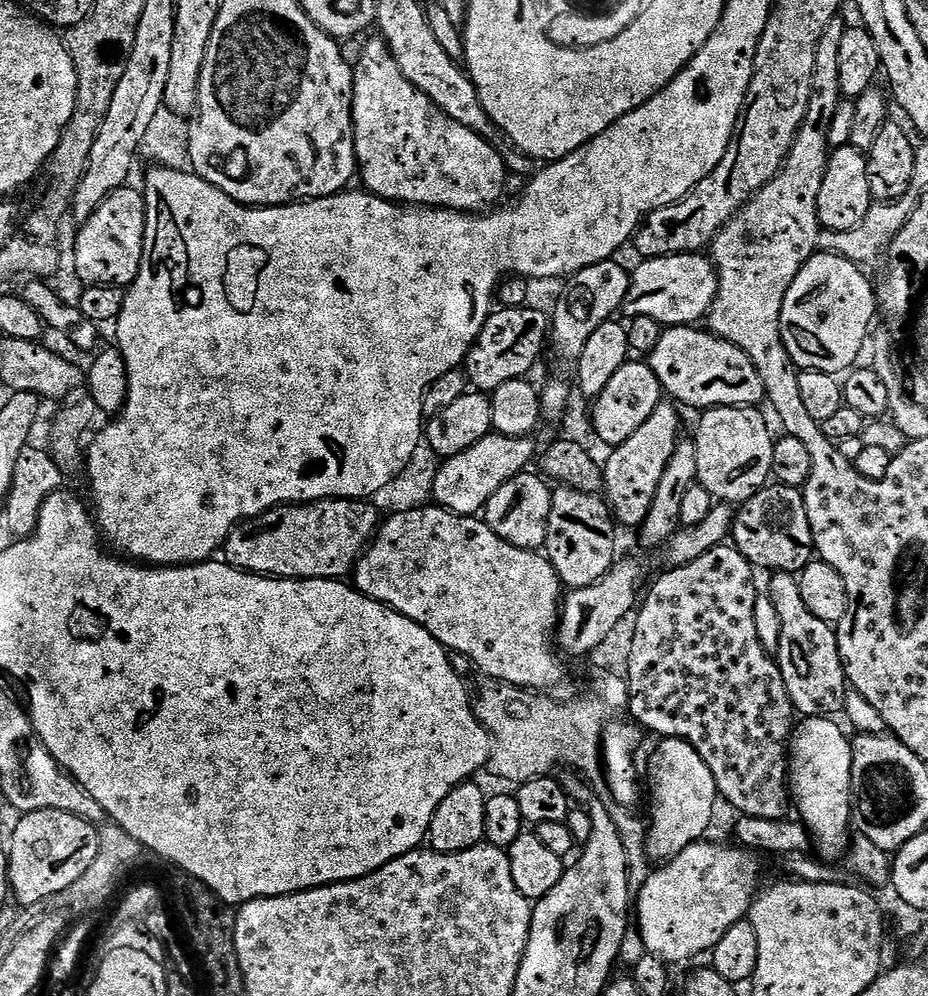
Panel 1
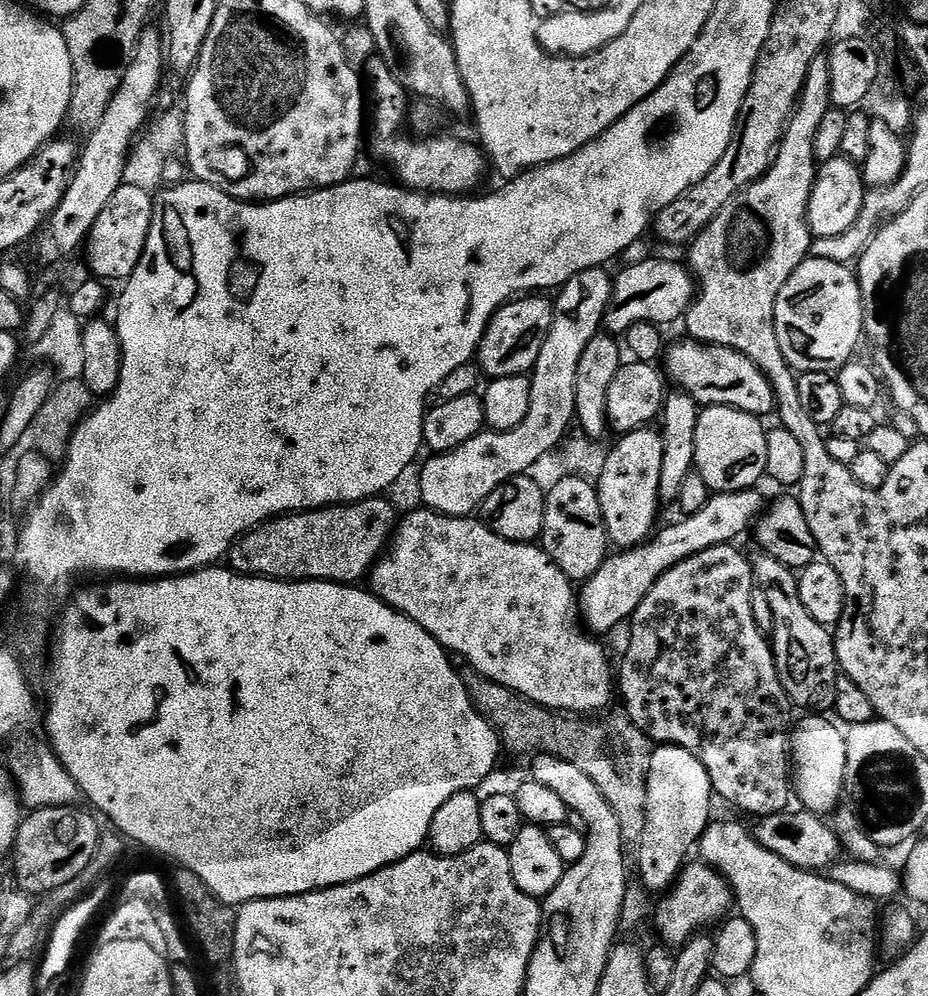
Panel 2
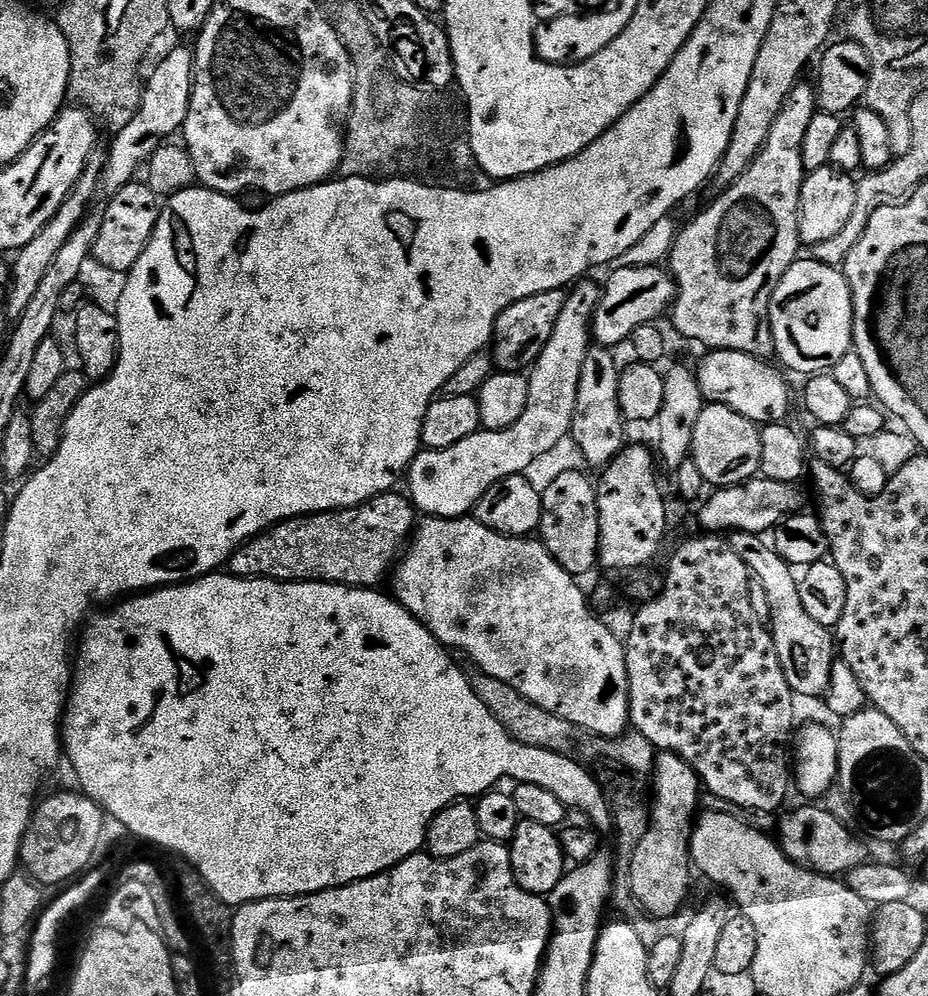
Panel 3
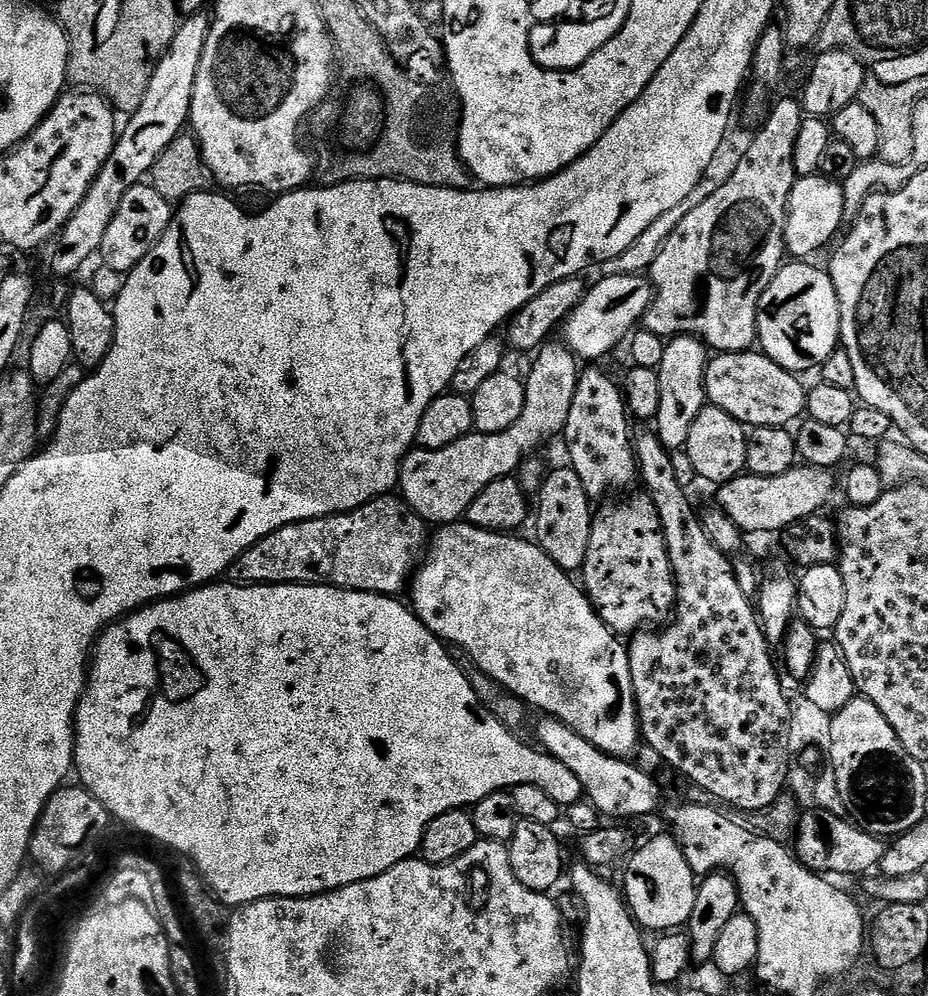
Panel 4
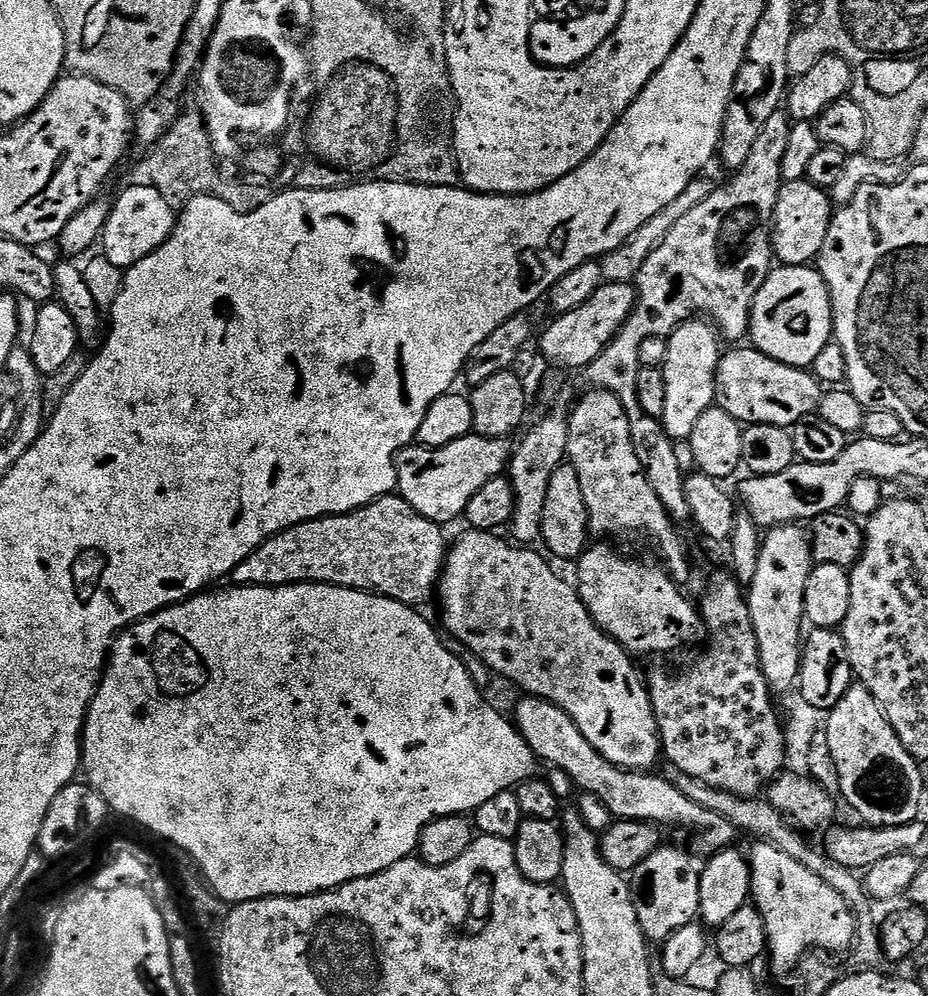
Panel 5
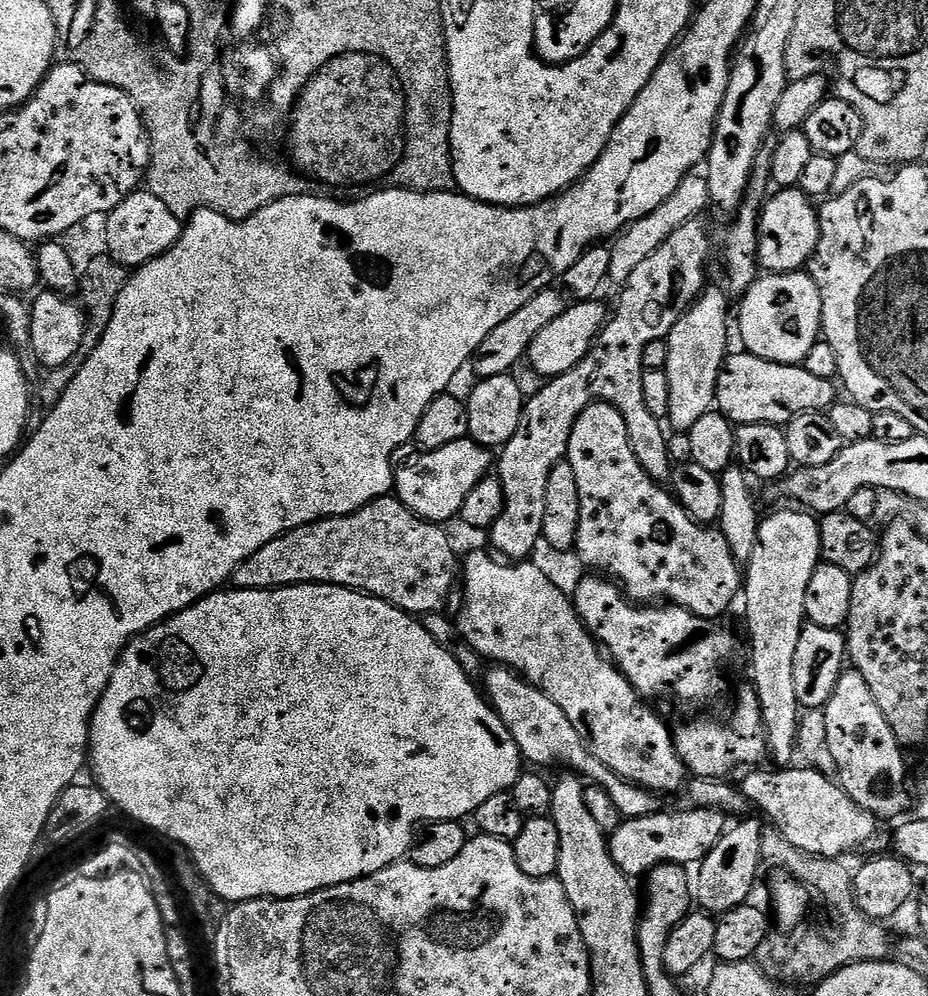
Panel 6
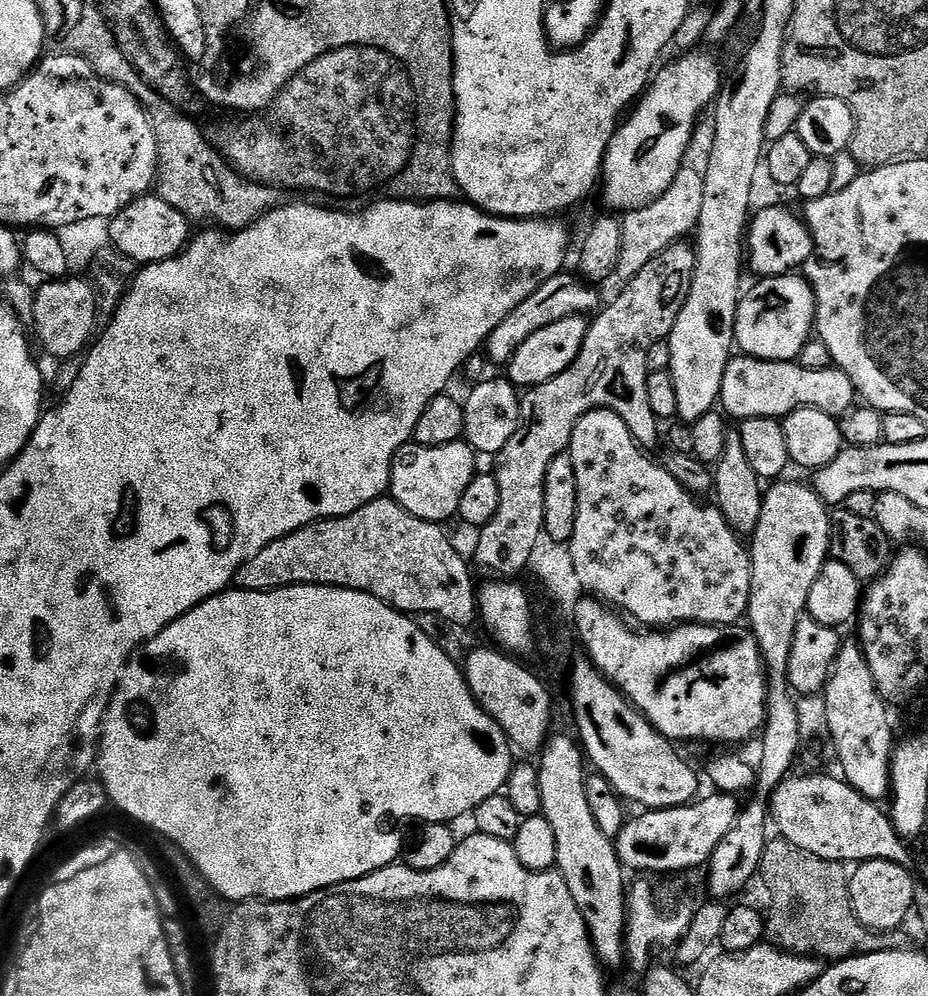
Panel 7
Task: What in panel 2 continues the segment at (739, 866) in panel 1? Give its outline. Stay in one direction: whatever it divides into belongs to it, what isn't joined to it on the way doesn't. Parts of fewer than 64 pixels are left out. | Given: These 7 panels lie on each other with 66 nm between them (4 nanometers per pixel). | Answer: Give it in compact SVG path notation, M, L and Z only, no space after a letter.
M703 862L692 863L685 863L680 869L670 891L661 899L665 900L658 904L654 912L655 931L656 928L660 931L660 936L664 939L661 941L668 946L683 946L693 936L708 930L708 927L711 929L717 921L729 915L734 904L728 881L712 865Z

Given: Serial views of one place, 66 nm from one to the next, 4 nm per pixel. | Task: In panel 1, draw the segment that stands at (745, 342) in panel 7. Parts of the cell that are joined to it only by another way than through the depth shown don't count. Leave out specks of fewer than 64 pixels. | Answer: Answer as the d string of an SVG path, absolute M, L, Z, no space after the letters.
M817 251L798 270L798 278L786 290L780 315L782 342L797 368L840 374L857 363L863 340L870 336L868 327L878 316L876 290L864 272L854 261L822 251Z

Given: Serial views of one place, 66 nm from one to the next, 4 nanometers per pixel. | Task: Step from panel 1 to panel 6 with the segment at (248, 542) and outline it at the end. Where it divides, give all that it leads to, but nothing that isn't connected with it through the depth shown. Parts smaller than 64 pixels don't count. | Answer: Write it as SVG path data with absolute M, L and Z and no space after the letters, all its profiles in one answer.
M395 495L375 500L348 516L328 516L301 528L283 532L278 538L266 542L262 550L250 554L238 570L234 570L231 583L238 588L289 588L292 584L337 584L355 592L367 592L404 612L436 612L448 600L452 587L458 584L458 556L448 541L445 529L416 516Z

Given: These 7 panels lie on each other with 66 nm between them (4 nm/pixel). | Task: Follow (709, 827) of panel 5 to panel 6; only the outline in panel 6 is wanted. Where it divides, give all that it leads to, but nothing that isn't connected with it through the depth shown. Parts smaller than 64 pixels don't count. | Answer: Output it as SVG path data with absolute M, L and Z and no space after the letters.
M492 666L489 669L484 676L484 684L482 683L486 699L492 705L492 709L502 718L506 730L510 730L521 757L527 763L528 760L532 763L529 765L561 764L564 770L571 770L595 787L606 790L614 806L618 806L623 819L646 818L650 814L661 811L661 797L657 793L649 792L646 788L639 788L638 785L614 774L588 749L587 740L578 734L578 730L574 730L570 718L562 714L558 702L546 698L542 690L535 688L511 668Z

